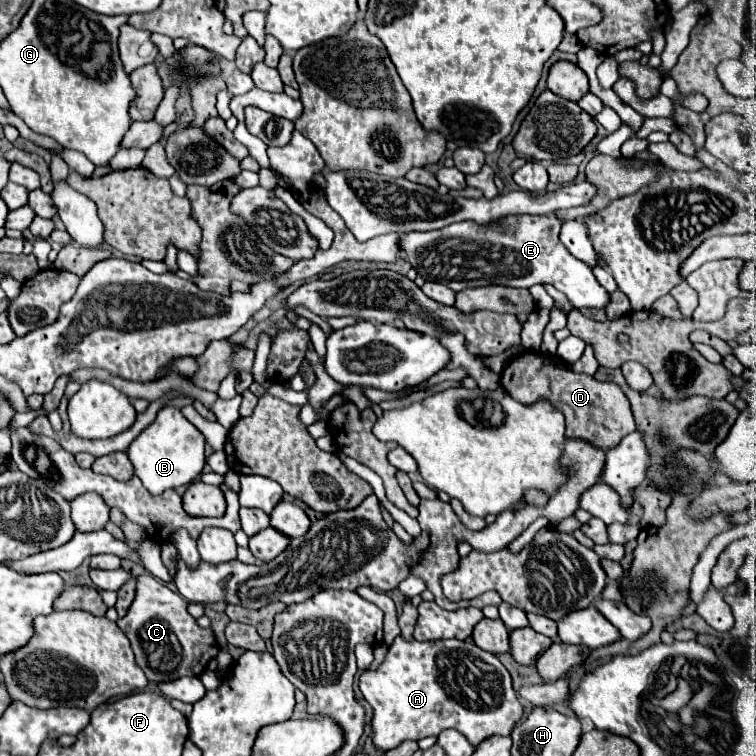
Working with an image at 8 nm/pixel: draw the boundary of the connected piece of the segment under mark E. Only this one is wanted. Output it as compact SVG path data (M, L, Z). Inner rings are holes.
M508 214L488 222L486 228L464 220L432 232L408 232L400 236L398 246L418 276L426 282L442 282L454 292L478 286L552 284L568 296L574 308L606 308L608 292L600 288L592 268L574 258L560 242L560 226L562 222L554 214Z

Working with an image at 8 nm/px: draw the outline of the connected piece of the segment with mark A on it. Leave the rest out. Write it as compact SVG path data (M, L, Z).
M398 636L388 646L388 654L386 654L384 662L380 664L380 668L374 670L374 672L372 670L364 670L362 672L362 676L360 676L360 692L366 698L366 702L374 708L374 716L372 716L372 742L374 742L376 750L382 750L382 752L392 750L392 748L398 748L406 740L422 740L426 736L438 736L446 728L458 730L460 734L464 734L468 738L468 742L472 746L478 746L482 740L486 740L486 738L490 738L494 734L510 736L512 730L514 730L514 726L524 718L524 706L518 700L516 690L512 688L512 676L510 676L510 672L506 670L506 666L496 656L492 656L490 652L478 648L472 640L426 640L426 642L416 642L416 640L404 640L404 638Z

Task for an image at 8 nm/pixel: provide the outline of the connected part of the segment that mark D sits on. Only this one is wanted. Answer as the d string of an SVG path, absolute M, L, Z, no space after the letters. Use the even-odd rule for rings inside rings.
M526 352L520 358L512 358L508 368L502 372L500 376L500 386L520 404L534 404L538 400L546 400L550 402L554 408L558 408L564 418L566 418L566 438L580 438L600 450L610 450L614 448L624 436L628 436L630 432L636 430L636 422L630 410L630 402L626 398L626 394L612 382L596 382L592 376L588 374L576 374L572 372L564 362L560 362L554 356L544 356L544 354L536 354L536 352Z

